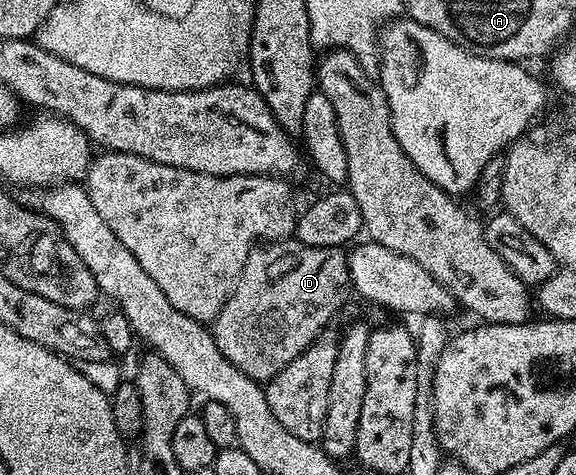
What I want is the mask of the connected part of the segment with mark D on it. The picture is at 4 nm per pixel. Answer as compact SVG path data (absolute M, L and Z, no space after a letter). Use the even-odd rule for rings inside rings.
M295 238L256 245L249 252L223 310L212 321L211 331L216 345L236 368L257 383L266 383L305 352L328 327L327 322L349 295L350 286L348 253L342 247L309 247Z

